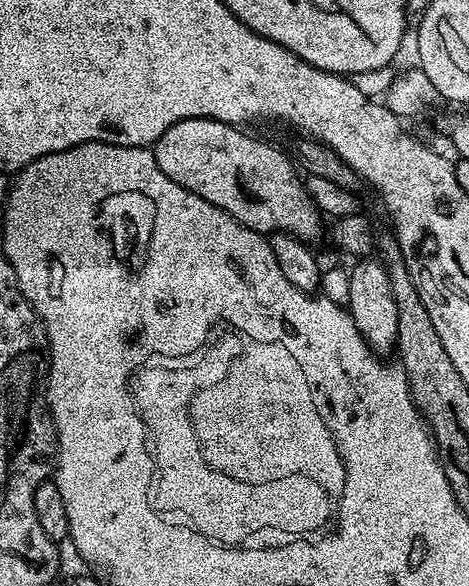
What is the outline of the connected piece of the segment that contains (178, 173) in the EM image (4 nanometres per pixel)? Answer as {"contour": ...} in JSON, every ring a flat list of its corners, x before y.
{"contour":[[203,117,184,119,168,127,168,131,160,135,160,139,153,146,156,163,160,163,160,171,164,171,164,175,168,175,172,183,180,183,180,187,192,191,192,195,200,195,200,199,220,207,244,228,263,235,291,233,301,241,313,242,313,237,318,237,322,233,324,217,307,195,303,178,298,178,293,163,280,150,273,149,268,142,261,141,258,137,249,137,246,133,249,132,223,121]]}

